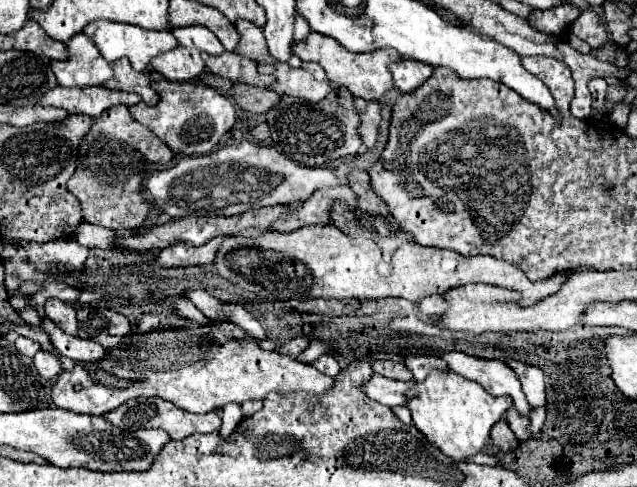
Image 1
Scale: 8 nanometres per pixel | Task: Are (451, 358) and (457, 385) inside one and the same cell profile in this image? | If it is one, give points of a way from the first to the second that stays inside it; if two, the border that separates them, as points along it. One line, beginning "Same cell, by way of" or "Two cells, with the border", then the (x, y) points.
Two cells, with the border (449, 369), (465, 376), (468, 380), (478, 382), (478, 384), (481, 384), (494, 396), (510, 396), (513, 400), (513, 405)

